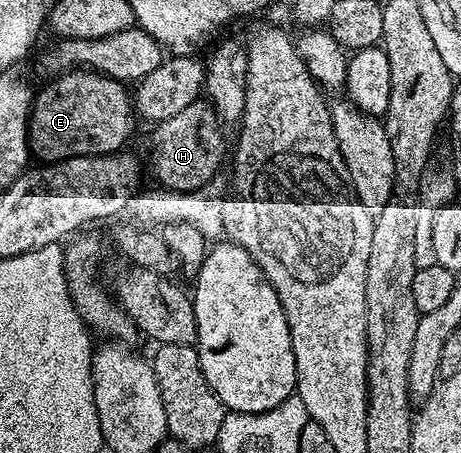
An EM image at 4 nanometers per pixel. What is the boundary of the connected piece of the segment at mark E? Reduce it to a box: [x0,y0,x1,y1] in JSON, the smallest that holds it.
[30,69,136,164]

